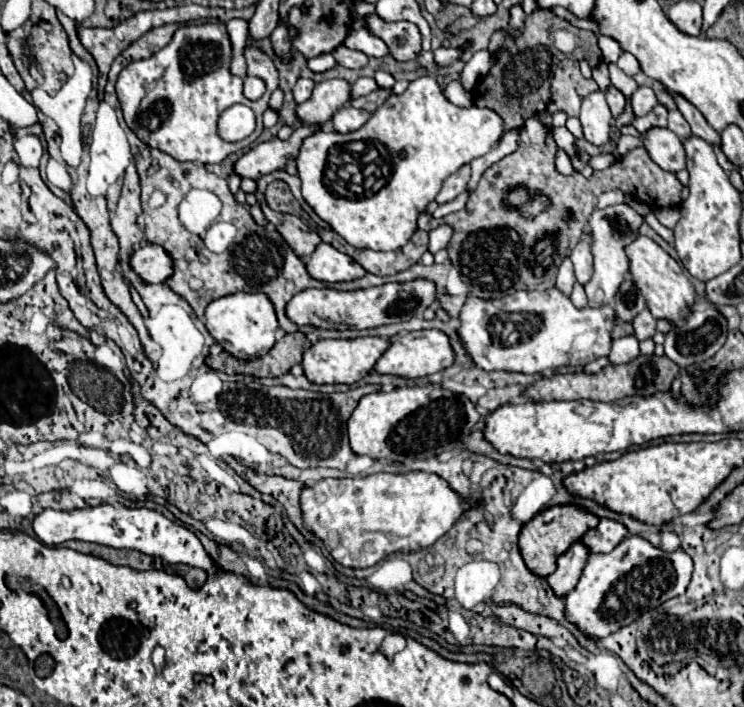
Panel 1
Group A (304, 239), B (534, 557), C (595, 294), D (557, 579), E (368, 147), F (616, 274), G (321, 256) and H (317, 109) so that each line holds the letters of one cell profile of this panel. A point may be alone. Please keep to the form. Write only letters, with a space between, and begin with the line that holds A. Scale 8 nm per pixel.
A
B
C F
D
E
G
H

